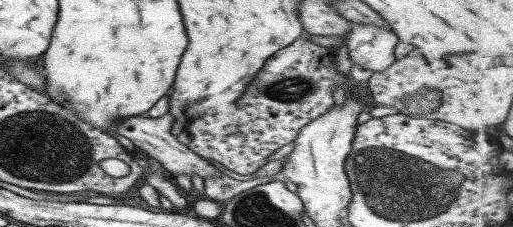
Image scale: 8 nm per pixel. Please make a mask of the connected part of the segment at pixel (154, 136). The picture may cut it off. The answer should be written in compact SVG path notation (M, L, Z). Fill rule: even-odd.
M170 112L154 118L150 118L148 115L130 116L120 120L115 125L115 131L120 140L124 141L133 150L140 150L144 156L152 157L172 177L178 175L188 175L188 177L198 175L203 181L220 177L222 174L210 165L209 161L194 154L190 148L178 142L170 134L170 128L175 124L174 120L175 117Z

